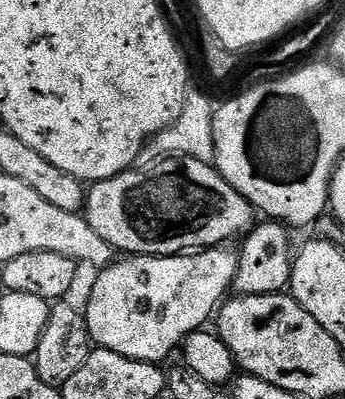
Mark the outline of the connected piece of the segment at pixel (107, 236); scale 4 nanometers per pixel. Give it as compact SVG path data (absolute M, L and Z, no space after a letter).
M177 157L163 159L155 163L151 168L145 170L132 168L125 173L114 176L113 178L107 178L101 182L91 183L86 190L83 213L88 219L90 228L94 228L94 232L98 232L98 236L102 236L102 240L106 240L106 244L110 244L113 251L123 252L128 256L135 256L137 254L171 256L174 254L199 252L209 248L220 248L225 244L231 243L228 242L231 238L237 238L237 240L243 239L248 231L252 229L258 218L257 211L253 210L252 205L250 205L250 203L246 201L246 199L243 198L240 193L236 191L235 188L224 179L224 177L222 177L222 175L220 175L220 172L216 169L215 165L203 162L202 160L194 160L193 158Z

